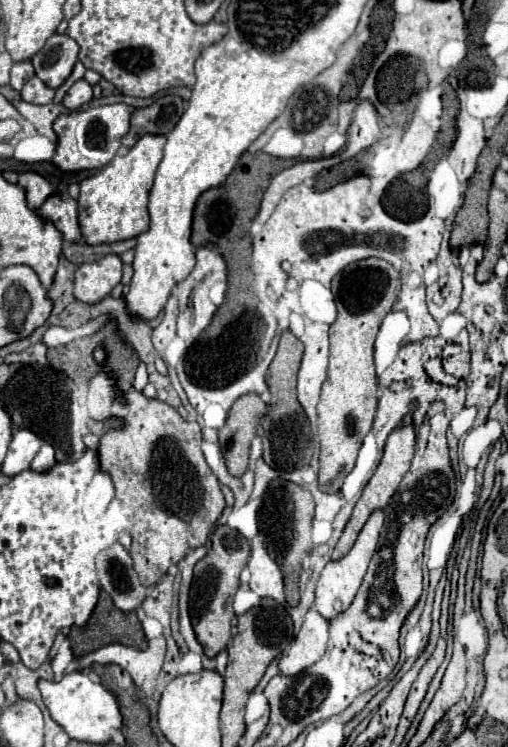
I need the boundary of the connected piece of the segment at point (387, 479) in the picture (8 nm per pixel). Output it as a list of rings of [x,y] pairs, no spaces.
[[[410,423],[410,425],[400,425],[400,427],[396,427],[396,429],[388,435],[386,445],[384,445],[384,457],[380,459],[380,465],[378,465],[378,469],[374,471],[372,479],[368,481],[368,485],[366,485],[360,501],[356,503],[356,507],[354,507],[354,511],[352,511],[352,517],[350,517],[344,533],[340,535],[334,551],[332,551],[332,559],[340,559],[342,555],[346,555],[346,553],[350,551],[350,547],[354,545],[354,539],[356,539],[358,533],[362,531],[362,527],[364,527],[366,519],[370,517],[370,513],[376,511],[376,509],[384,509],[384,507],[386,507],[386,503],[390,501],[390,497],[392,497],[394,491],[398,489],[404,473],[410,469],[410,461],[412,461],[412,457],[414,457],[414,443],[416,443],[416,433],[414,433],[414,425],[412,425],[412,423]]]

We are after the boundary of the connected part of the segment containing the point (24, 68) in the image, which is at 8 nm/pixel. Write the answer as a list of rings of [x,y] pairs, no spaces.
[[[24,61],[24,63],[14,63],[12,65],[12,71],[10,71],[10,87],[20,91],[24,87],[24,83],[28,79],[34,77],[34,67],[30,61]]]

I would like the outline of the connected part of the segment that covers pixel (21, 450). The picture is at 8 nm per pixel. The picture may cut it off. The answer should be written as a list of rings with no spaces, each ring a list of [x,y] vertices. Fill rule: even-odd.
[[[16,429],[14,439],[10,443],[10,449],[8,449],[8,455],[6,455],[4,465],[2,465],[2,473],[4,475],[18,475],[18,473],[30,469],[30,463],[36,457],[42,443],[44,441],[34,431]]]

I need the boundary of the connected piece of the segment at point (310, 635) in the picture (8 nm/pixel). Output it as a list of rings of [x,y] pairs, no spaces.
[[[312,607],[306,617],[300,633],[288,651],[280,657],[280,671],[284,675],[298,675],[300,671],[314,665],[326,651],[328,641],[328,621]]]

